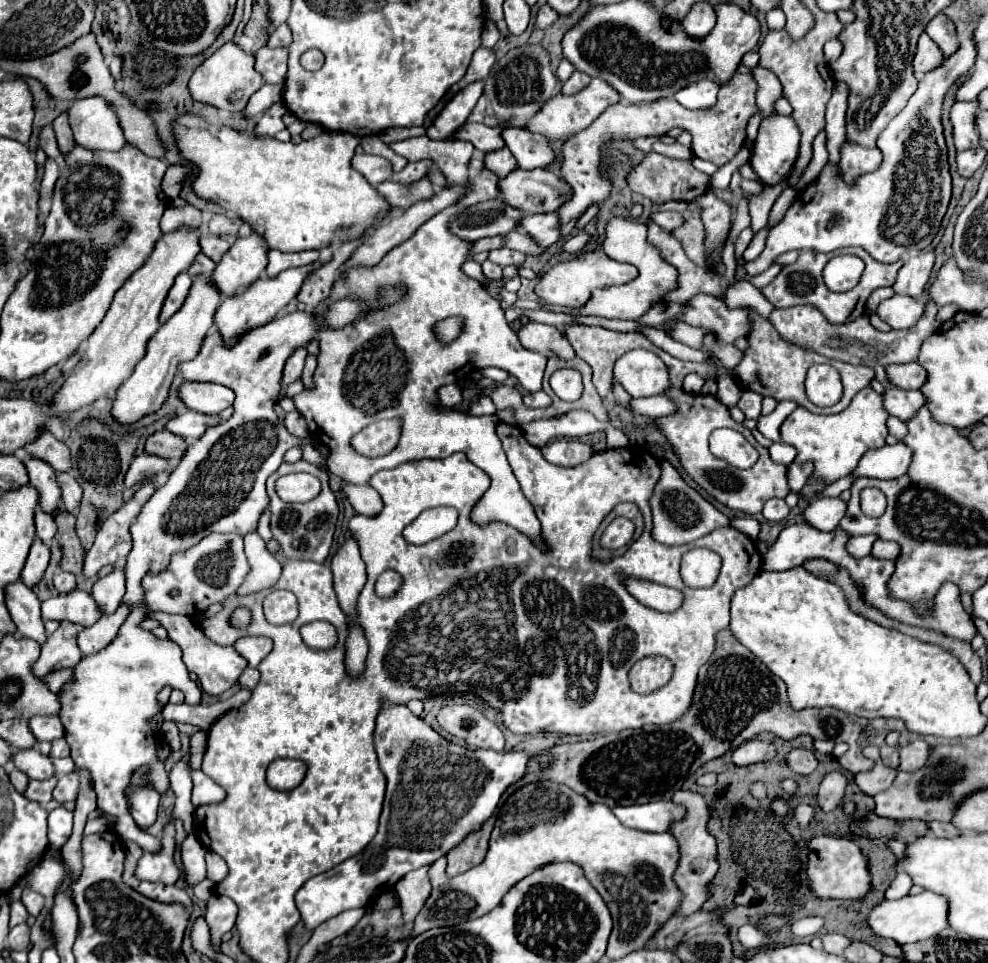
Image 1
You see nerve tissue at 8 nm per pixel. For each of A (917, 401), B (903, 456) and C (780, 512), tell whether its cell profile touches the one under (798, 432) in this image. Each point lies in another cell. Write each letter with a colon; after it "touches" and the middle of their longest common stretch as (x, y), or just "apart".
A: touches (882, 405)
B: touches (864, 454)
C: apart

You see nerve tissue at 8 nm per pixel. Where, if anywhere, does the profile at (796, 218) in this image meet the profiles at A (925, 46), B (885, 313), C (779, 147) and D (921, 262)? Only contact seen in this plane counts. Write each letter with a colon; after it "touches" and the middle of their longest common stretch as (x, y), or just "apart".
A: touches (933, 68)
B: apart
C: apart
D: touches (916, 252)

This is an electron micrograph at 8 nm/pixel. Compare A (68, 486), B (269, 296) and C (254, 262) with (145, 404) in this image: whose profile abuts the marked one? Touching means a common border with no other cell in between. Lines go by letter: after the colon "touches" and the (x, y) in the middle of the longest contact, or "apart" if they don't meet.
A: apart
B: touches (215, 311)
C: touches (216, 285)

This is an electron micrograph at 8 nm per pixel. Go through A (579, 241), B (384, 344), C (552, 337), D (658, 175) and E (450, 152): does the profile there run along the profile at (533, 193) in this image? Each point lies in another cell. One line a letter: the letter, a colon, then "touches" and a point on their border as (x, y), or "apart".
A: apart
B: touches (498, 188)
C: apart
D: apart
E: apart

